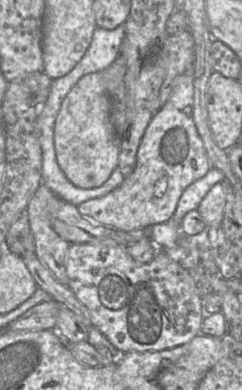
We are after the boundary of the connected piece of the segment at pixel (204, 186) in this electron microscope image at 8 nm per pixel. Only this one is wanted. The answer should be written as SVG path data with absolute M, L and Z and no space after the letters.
M212 167L205 176L190 184L183 191L170 222L180 225L186 213L191 210L197 210L200 202L213 185L224 181L224 174L220 170Z

